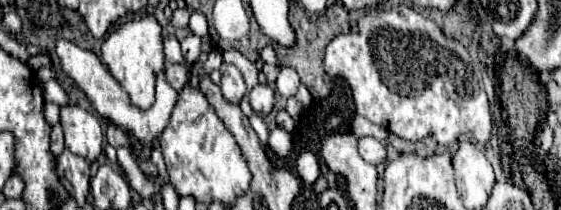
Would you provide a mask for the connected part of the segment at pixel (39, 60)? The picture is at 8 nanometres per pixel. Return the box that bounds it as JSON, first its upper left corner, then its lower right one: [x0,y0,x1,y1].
[26,54,55,72]

